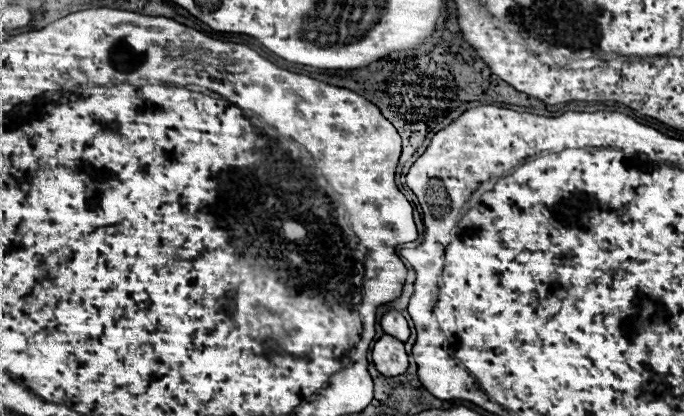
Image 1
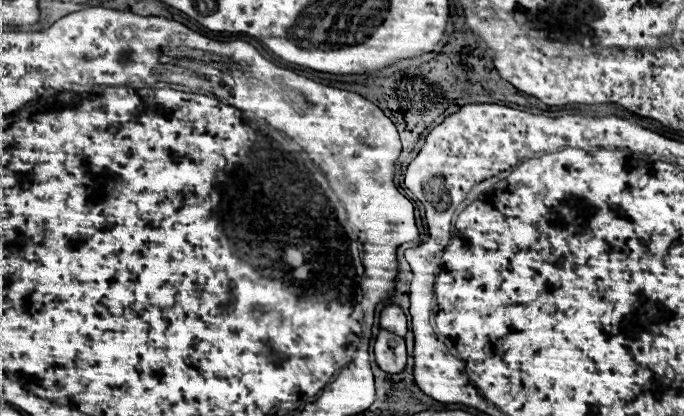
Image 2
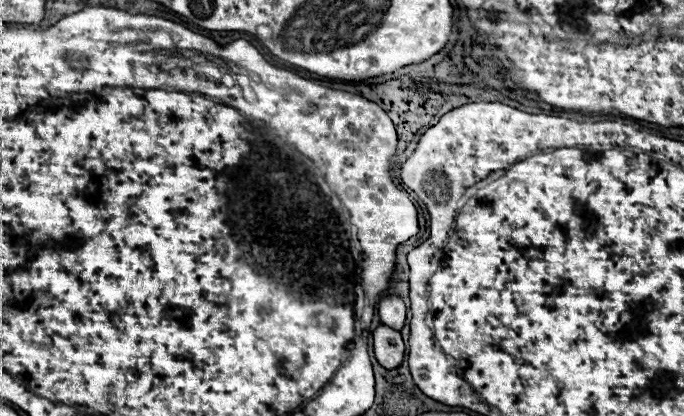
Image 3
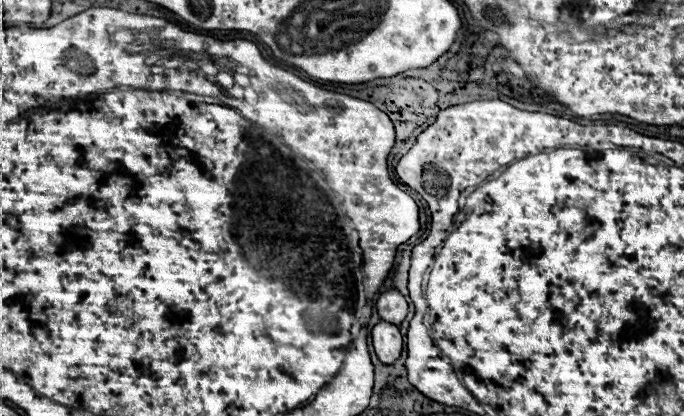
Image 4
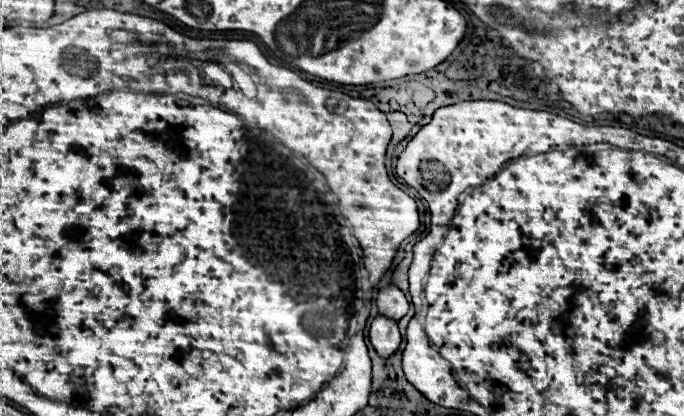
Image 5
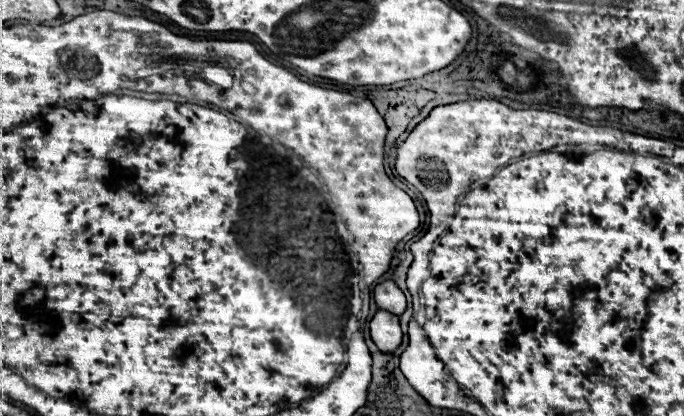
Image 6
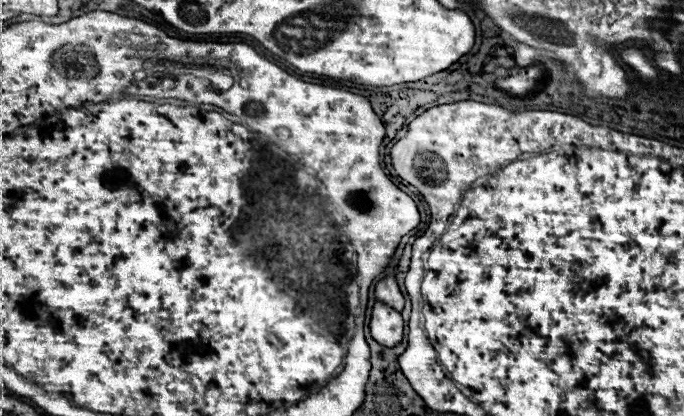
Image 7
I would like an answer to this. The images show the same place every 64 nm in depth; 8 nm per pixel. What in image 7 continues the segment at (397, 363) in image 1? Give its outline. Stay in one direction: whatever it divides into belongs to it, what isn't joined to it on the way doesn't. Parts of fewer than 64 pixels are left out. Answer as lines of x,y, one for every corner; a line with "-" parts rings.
376,302
372,320
370,320
372,338
386,348
394,348
402,340
402,328
404,328
404,322
400,312

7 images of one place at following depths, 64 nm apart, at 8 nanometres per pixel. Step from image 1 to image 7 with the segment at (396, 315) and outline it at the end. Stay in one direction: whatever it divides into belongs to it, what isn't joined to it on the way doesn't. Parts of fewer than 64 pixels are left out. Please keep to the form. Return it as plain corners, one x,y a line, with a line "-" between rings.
386,276
376,284
376,300
390,306
390,308
394,308
394,310
398,310
398,312
402,312
404,296
402,296
394,276

